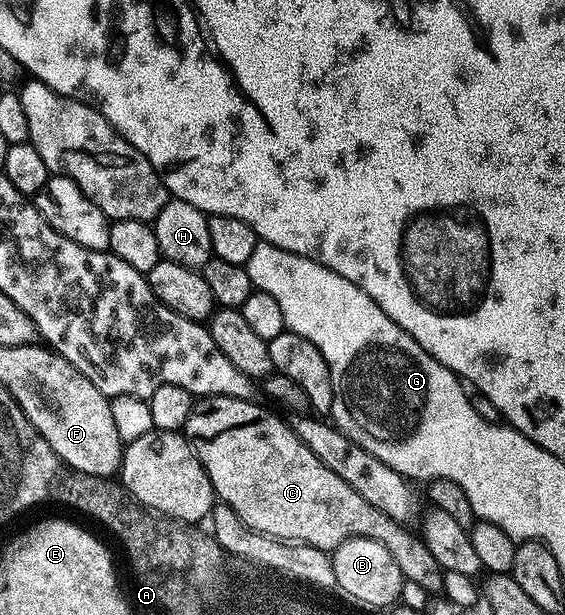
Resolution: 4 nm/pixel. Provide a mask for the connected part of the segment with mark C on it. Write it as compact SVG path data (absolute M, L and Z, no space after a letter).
M207 396L198 399L193 406L193 413L183 429L197 456L205 465L205 472L213 484L216 499L227 503L239 514L239 518L248 528L262 532L264 536L275 536L286 542L304 542L332 553L334 548L353 536L371 538L379 542L395 558L402 577L425 592L440 593L444 586L445 572L435 562L431 550L427 550L425 541L416 531L408 532L406 525L393 520L383 510L371 506L339 474L335 474L292 432L284 419L280 420L273 412L260 408L253 400L240 400L230 396Z

